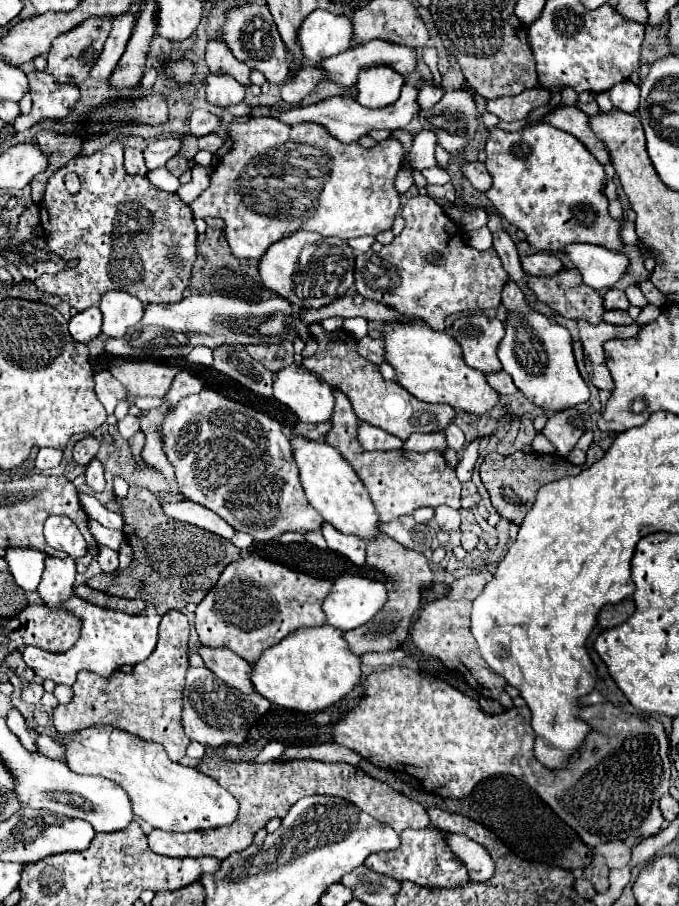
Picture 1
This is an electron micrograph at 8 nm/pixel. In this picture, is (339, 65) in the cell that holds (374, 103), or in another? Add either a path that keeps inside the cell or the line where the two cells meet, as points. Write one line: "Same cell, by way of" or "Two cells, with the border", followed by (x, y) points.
Two cells, with the border (355, 86), (359, 73), (369, 67), (391, 67), (391, 69), (405, 77)

